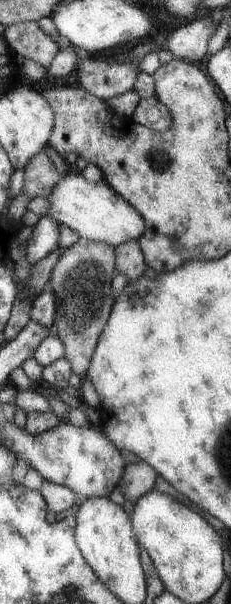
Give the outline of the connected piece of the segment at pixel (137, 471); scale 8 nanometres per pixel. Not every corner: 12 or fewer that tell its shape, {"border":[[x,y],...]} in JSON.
{"border":[[143,461],[126,465],[118,484],[134,504],[153,489],[155,471]]}

